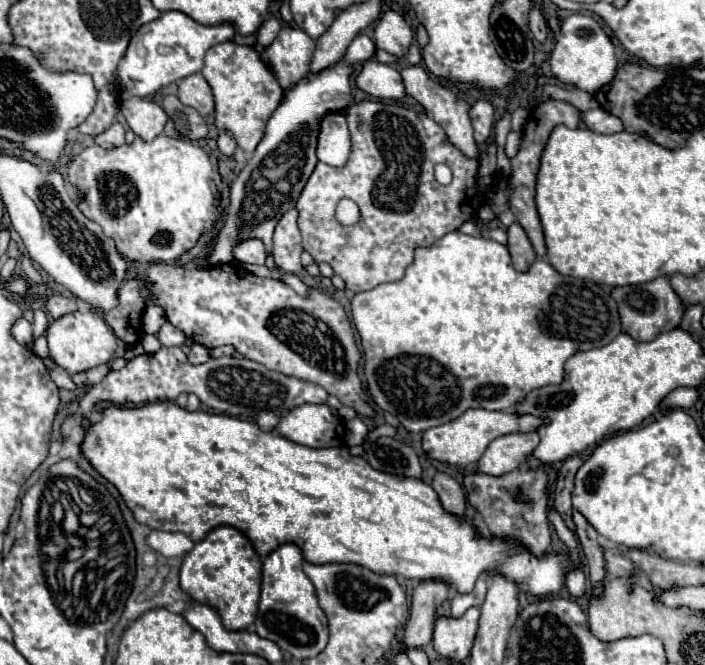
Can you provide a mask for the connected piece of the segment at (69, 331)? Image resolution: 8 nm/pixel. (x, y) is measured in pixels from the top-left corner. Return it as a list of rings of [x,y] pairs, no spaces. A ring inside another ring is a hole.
[[[93,310],[71,312],[71,314],[61,316],[59,320],[53,320],[49,324],[45,336],[49,340],[51,358],[55,360],[55,364],[59,364],[69,374],[85,372],[85,370],[91,370],[99,364],[111,362],[115,348],[117,348],[117,338],[115,338],[111,326],[103,320],[101,314],[97,314]]]

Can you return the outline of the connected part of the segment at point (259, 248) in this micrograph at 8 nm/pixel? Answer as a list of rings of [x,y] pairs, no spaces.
[[[247,240],[247,242],[241,242],[235,250],[235,260],[243,262],[243,264],[265,264],[265,258],[267,258],[267,252],[265,252],[265,246],[263,242],[259,240]]]

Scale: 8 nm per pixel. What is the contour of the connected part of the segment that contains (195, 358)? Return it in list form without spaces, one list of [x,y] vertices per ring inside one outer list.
[[[193,344],[189,354],[187,354],[187,360],[191,364],[203,364],[203,362],[207,362],[209,360],[209,348],[205,348],[201,344]]]

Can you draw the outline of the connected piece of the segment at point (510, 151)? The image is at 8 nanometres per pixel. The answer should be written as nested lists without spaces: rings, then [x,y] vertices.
[[[511,130],[509,136],[507,136],[507,146],[505,146],[505,152],[507,152],[509,158],[513,158],[513,156],[517,154],[519,142],[521,142],[521,132],[513,132],[513,130]]]

